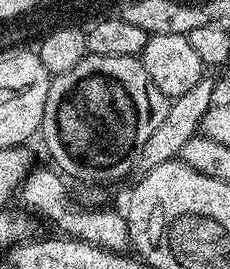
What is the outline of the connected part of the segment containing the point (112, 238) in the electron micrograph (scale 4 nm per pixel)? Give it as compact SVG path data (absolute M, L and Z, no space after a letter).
M34 167L21 184L19 198L21 196L22 202L26 204L24 207L34 217L42 216L43 219L50 220L58 228L56 231L66 237L85 240L111 252L124 253L129 244L129 223L124 215L120 211L112 212L109 208L80 208L75 201L69 200L69 192L65 189L66 181L52 167L49 168Z

